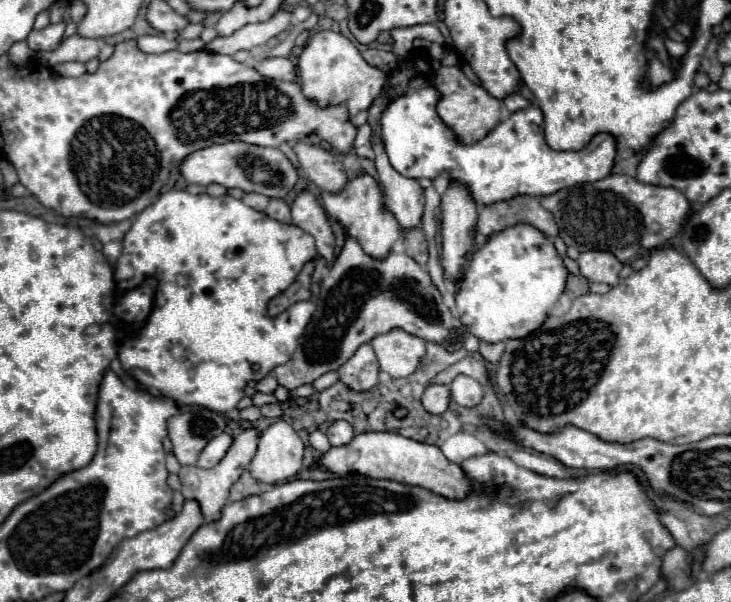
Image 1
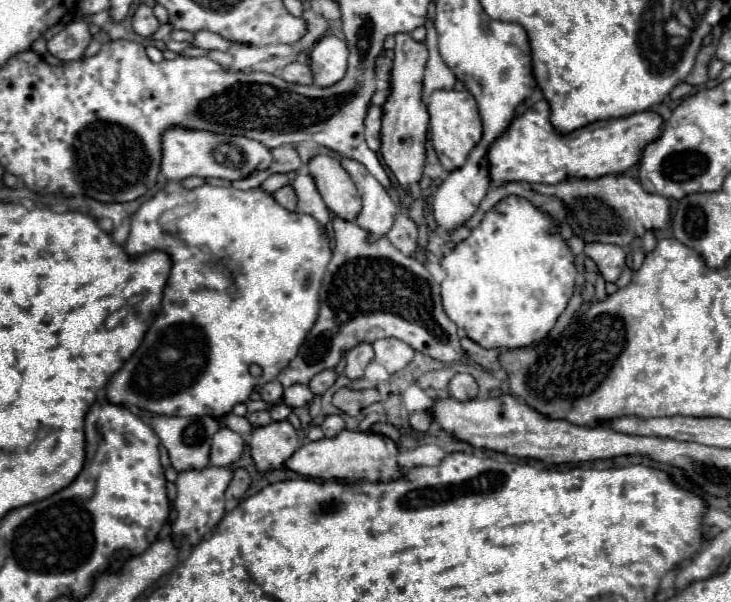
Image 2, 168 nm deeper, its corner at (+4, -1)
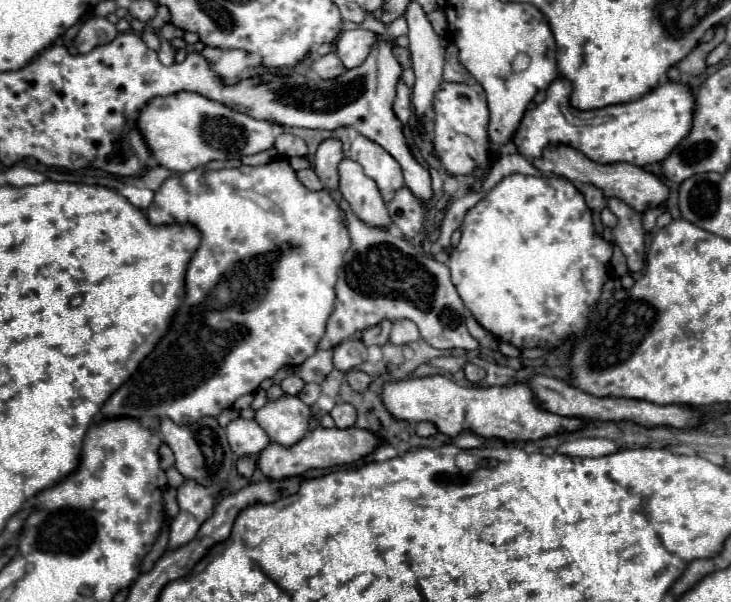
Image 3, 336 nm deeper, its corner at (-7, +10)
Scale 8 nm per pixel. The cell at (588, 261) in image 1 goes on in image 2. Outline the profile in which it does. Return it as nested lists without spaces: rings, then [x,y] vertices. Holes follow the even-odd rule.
[[[588,243],[584,255],[592,257],[598,265],[598,271],[606,281],[618,281],[622,269],[626,267],[626,249],[612,247],[610,243]]]

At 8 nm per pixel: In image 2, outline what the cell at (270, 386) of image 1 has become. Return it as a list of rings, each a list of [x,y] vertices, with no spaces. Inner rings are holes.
[[[270,381],[270,383],[266,383],[266,385],[260,389],[262,401],[266,401],[266,403],[270,403],[270,405],[282,403],[282,393],[284,393],[284,387],[282,387],[278,381]]]

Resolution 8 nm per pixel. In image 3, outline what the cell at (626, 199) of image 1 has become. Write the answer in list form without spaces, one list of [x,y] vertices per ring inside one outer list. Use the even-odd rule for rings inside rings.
[[[565,144],[547,148],[543,152],[543,158],[533,160],[533,164],[543,174],[557,174],[557,176],[563,176],[563,178],[567,178],[571,182],[577,182],[579,180],[583,184],[593,184],[599,190],[603,190],[605,198],[619,198],[621,202],[629,204],[639,214],[643,214],[649,208],[661,206],[669,198],[669,188],[655,174],[651,174],[651,172],[647,172],[647,170],[643,170],[639,166],[627,164],[627,162],[597,164],[597,162],[589,160],[587,156],[583,156],[583,152],[579,152],[579,150],[571,148],[571,146],[565,146]]]

